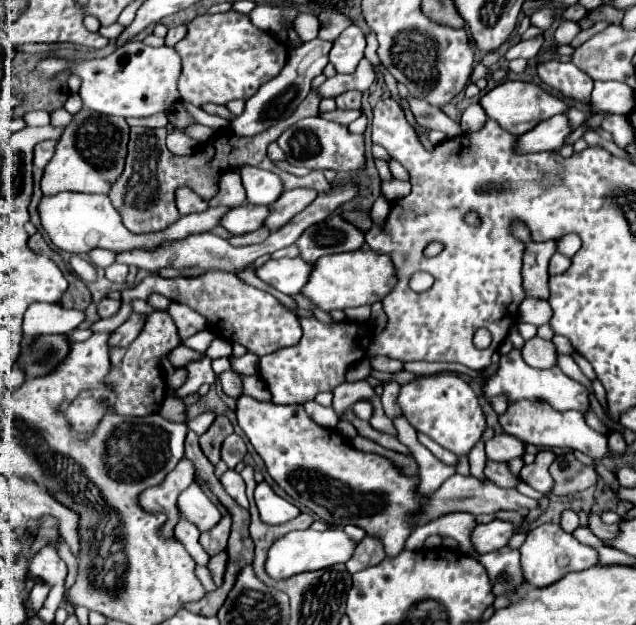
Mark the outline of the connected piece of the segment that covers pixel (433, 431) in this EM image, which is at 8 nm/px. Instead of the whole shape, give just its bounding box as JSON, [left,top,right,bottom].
[398,373,486,455]

